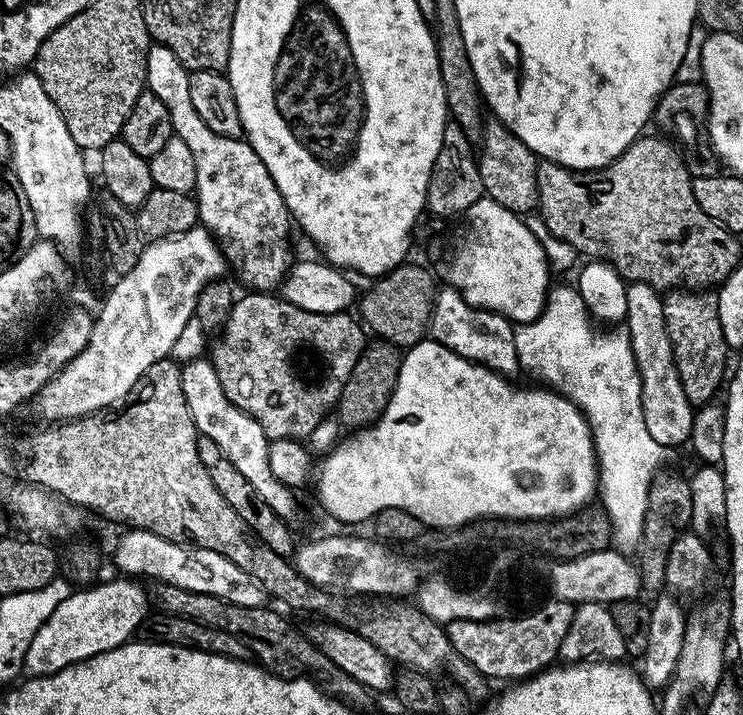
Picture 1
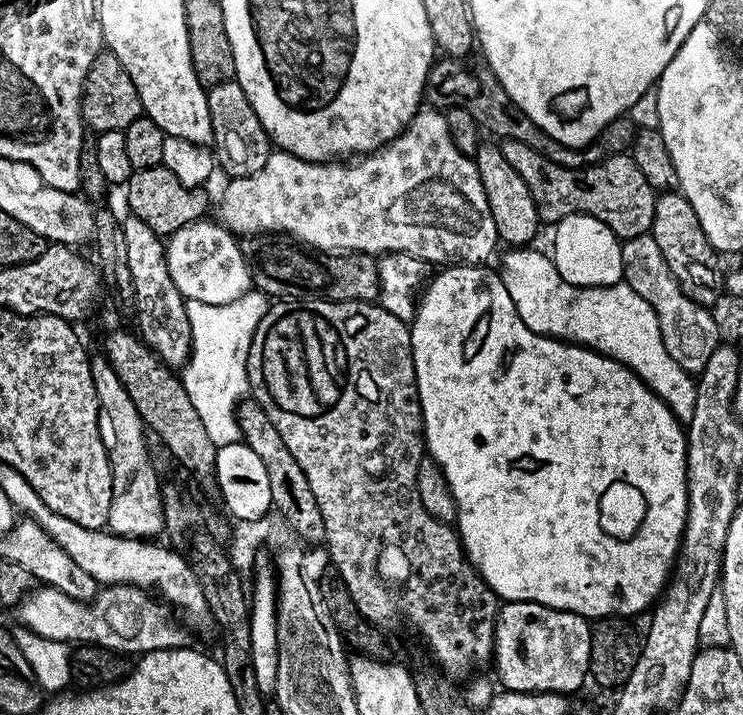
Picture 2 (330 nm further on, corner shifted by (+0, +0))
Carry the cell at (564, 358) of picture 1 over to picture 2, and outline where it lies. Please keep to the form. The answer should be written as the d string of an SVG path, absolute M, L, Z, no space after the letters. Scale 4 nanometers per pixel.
M512 246L500 260L498 271L500 280L506 286L506 294L510 294L510 302L514 302L514 310L518 310L518 318L526 322L530 330L540 336L550 336L554 340L563 340L569 344L578 344L582 348L592 348L603 356L609 356L624 364L639 378L659 400L663 400L672 409L676 419L687 422L694 418L694 402L696 401L696 380L693 373L682 370L670 354L666 354L666 346L662 346L662 330L658 326L658 318L642 298L642 294L634 294L626 283L611 284L601 288L579 288L558 274L556 264L547 251L539 252L536 246Z

